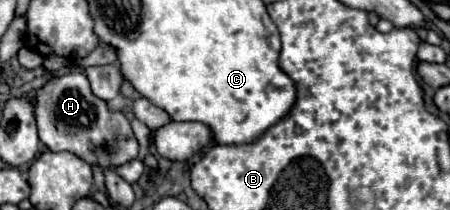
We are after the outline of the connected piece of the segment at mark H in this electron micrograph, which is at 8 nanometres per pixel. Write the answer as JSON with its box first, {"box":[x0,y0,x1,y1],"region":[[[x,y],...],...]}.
{"box":[35,71,139,169],"region":[[[71,71],[63,77],[53,77],[37,91],[35,97],[39,139],[51,151],[71,151],[89,165],[99,165],[101,169],[121,167],[123,163],[137,159],[139,143],[133,135],[129,119],[123,111],[111,111],[107,101],[93,95],[89,79],[83,71]]]}

